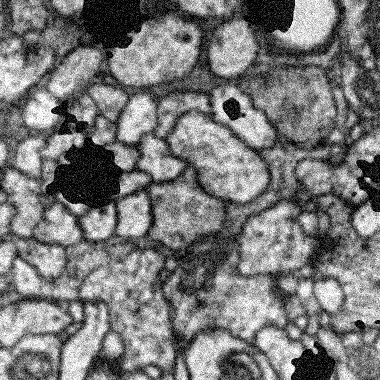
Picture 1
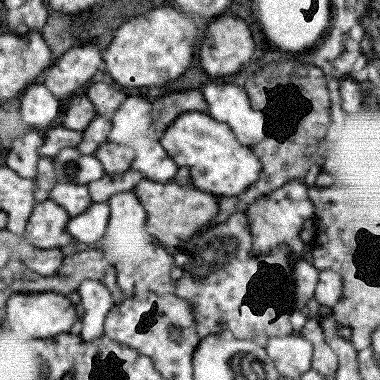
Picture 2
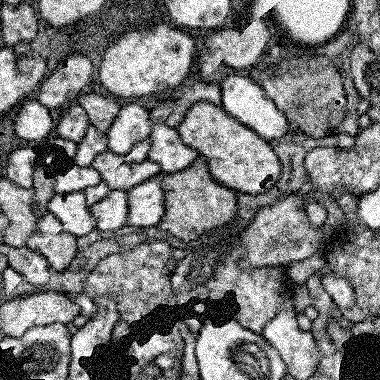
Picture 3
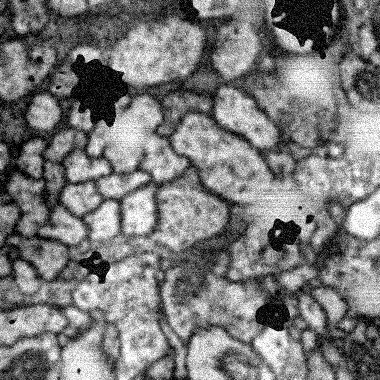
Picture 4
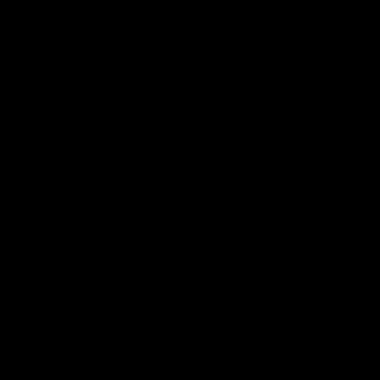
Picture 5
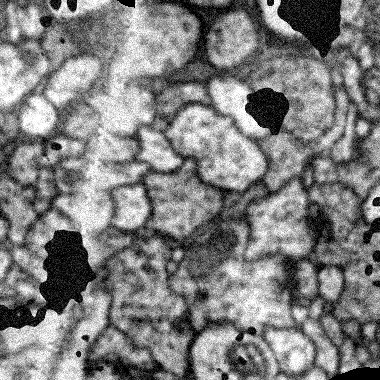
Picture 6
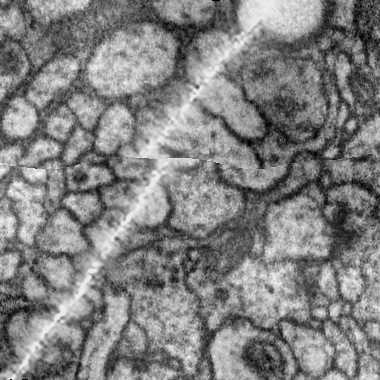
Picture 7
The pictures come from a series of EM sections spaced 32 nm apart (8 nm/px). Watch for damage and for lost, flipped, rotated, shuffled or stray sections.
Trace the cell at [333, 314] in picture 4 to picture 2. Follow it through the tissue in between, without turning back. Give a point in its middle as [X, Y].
[328, 292]

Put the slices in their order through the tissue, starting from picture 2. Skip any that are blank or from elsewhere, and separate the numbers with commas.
2, 6, 7, 1, 3, 4

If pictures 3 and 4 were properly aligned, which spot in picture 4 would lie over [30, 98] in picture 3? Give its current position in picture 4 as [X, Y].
[40, 88]

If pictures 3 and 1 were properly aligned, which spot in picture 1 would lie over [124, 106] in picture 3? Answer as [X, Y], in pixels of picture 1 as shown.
[134, 96]

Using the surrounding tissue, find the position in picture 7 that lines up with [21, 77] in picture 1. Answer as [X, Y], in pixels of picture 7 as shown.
[0, 87]

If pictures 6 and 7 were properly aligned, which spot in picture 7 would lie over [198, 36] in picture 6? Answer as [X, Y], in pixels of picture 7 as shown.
[175, 54]

